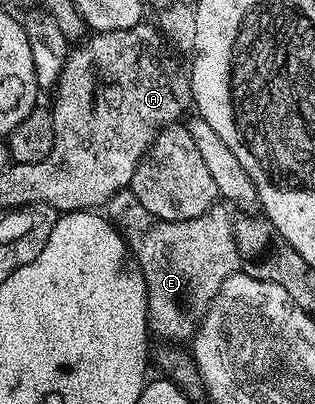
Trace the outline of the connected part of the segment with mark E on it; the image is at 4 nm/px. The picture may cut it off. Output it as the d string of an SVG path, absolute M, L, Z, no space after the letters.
M129 190L118 192L112 200L107 201L105 205L105 215L112 224L118 228L119 233L123 235L127 242L128 249L132 256L139 264L139 269L143 271L145 278L145 286L147 287L147 315L150 320L149 328L152 333L155 332L159 336L164 336L167 342L187 342L198 332L200 324L203 323L203 316L209 310L209 306L213 302L213 298L217 298L217 290L221 290L221 286L225 282L225 278L229 278L233 273L240 271L241 257L237 250L237 242L235 241L235 226L233 223L232 213L227 213L220 206L212 207L210 212L206 212L203 216L197 218L189 218L188 220L162 220L153 214L149 214L149 210L145 210L145 206L141 206L141 202L137 202L137 198Z

